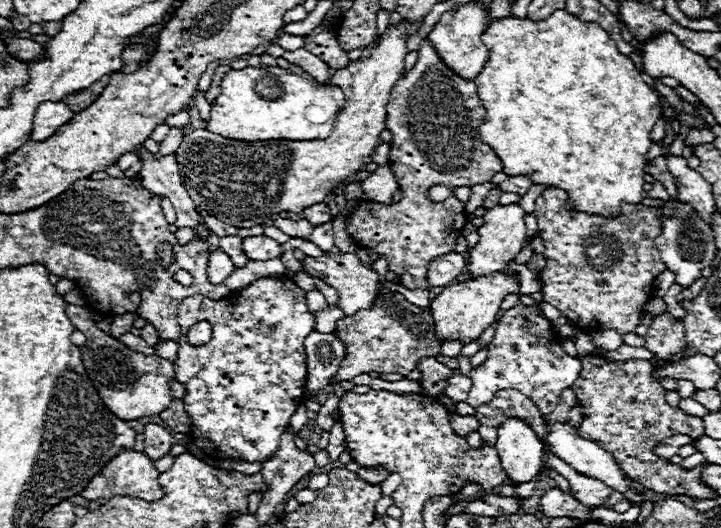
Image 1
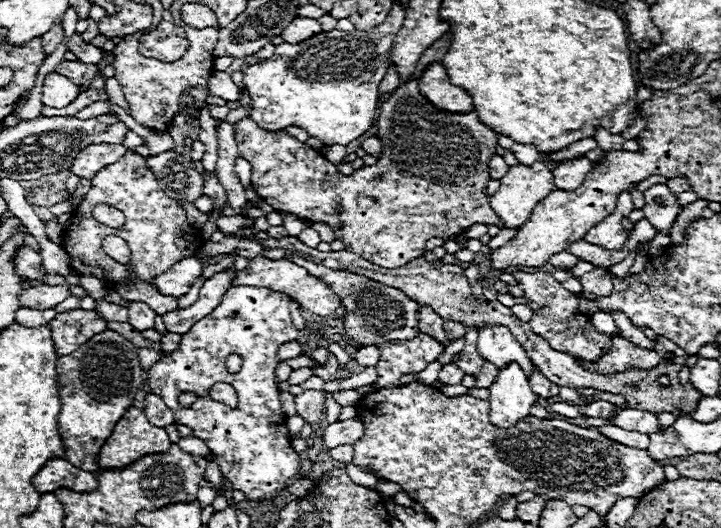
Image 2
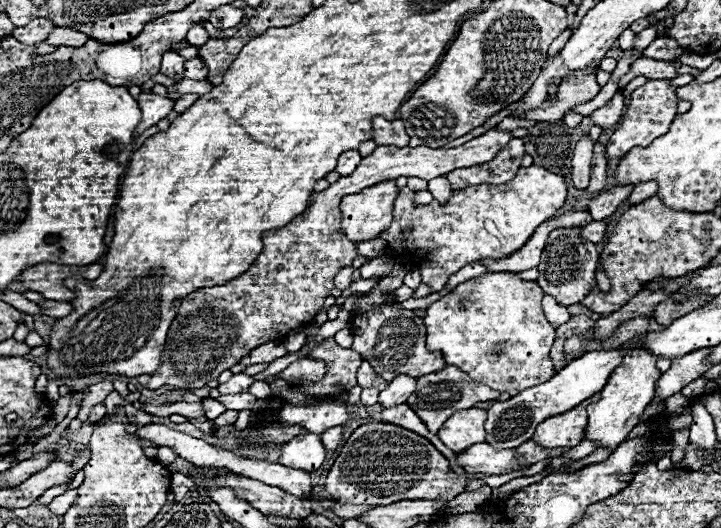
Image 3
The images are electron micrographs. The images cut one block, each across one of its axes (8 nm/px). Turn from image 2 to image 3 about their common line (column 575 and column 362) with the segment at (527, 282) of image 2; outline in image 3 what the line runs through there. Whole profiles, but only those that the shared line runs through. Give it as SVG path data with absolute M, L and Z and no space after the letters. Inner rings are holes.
M376 280L370 292L362 294L354 302L350 328L354 334L352 350L358 352L362 358L366 358L372 364L374 372L384 380L392 380L398 374L420 378L438 372L446 366L440 352L428 352L424 346L426 328L422 318L416 316L416 312L402 308L402 304L396 300L392 292L382 292L380 280Z

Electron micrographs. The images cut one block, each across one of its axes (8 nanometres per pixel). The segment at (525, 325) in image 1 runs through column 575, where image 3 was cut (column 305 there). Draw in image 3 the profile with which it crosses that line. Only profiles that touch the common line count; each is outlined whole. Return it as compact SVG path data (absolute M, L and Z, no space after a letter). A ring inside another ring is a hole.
M308 356L308 358L292 362L286 370L280 372L280 378L286 380L292 386L292 384L300 384L304 380L316 382L324 376L324 372L326 372L326 364L322 360L316 360L316 358Z

